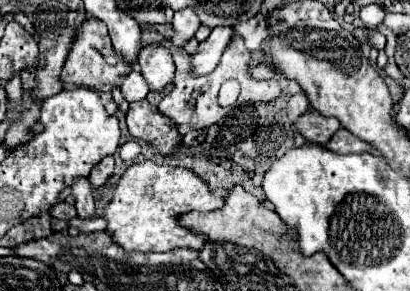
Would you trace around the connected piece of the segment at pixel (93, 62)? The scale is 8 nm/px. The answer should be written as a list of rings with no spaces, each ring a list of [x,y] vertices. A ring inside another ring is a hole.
[[[88,19],[80,29],[78,35],[72,43],[72,51],[62,67],[60,79],[64,85],[74,83],[74,85],[82,85],[82,87],[90,87],[94,91],[104,91],[110,93],[114,87],[120,87],[124,77],[132,71],[132,65],[126,63],[122,59],[122,55],[118,55],[110,43],[110,35],[108,29],[102,21],[98,19]],[[118,63],[120,63],[120,73],[118,73]]]

